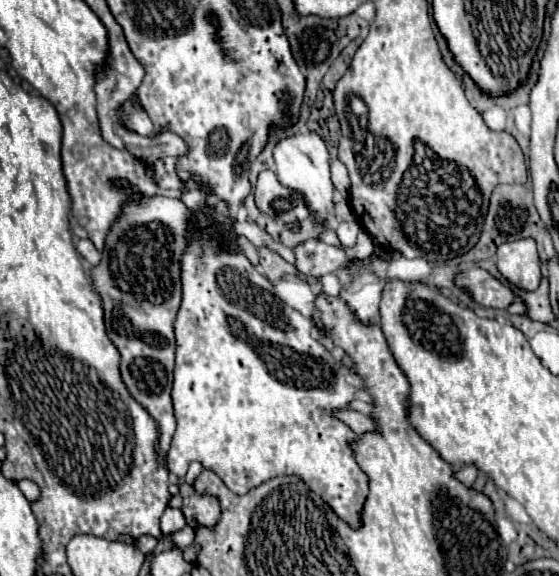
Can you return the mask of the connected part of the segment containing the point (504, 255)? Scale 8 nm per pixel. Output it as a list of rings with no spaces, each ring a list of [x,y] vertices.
[[[518,239],[498,247],[498,269],[516,287],[534,291],[540,285],[540,257],[534,239]]]

